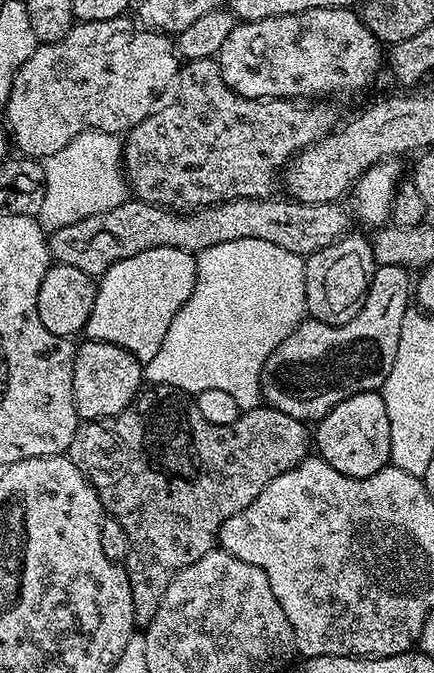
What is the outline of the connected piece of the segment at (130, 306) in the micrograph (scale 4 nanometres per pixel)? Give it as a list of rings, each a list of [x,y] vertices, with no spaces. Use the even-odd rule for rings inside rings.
[[[158,246],[154,250],[142,250],[142,254],[134,254],[134,258],[122,258],[122,262],[114,262],[110,270],[99,277],[94,298],[94,310],[90,310],[90,318],[86,322],[83,335],[90,340],[110,342],[114,346],[122,346],[134,358],[146,362],[162,350],[162,338],[166,338],[166,330],[170,330],[170,322],[174,322],[174,314],[186,306],[190,294],[196,285],[196,256],[186,250],[178,250],[170,246]]]

